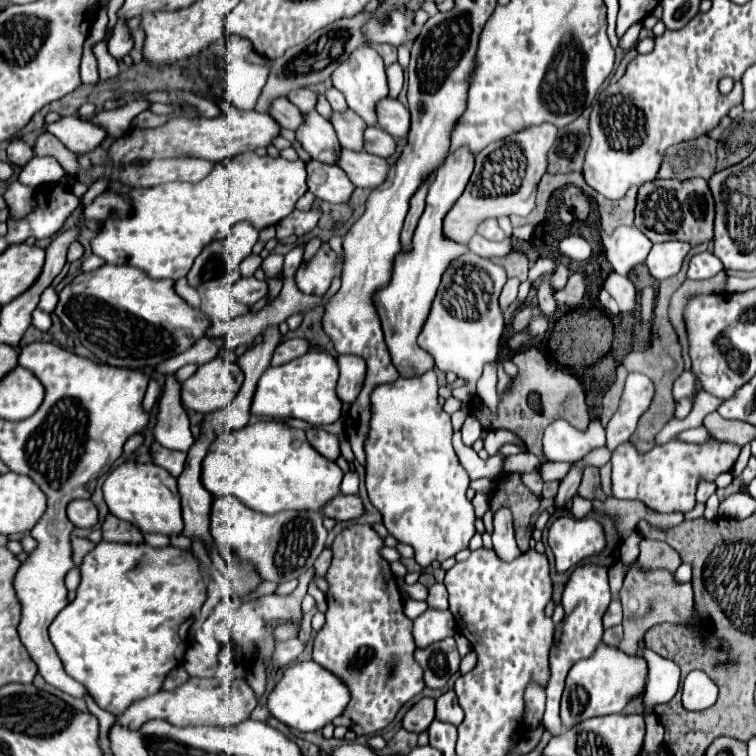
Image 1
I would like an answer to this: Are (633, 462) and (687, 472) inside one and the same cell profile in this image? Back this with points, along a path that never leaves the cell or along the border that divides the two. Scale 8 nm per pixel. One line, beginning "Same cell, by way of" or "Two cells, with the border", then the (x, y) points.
Same cell, by way of (666, 475)

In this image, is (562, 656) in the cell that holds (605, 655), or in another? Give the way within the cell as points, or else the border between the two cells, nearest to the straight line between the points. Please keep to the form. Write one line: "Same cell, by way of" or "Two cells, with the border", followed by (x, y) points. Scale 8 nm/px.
Two cells, with the border (564, 728), (560, 716), (560, 706), (568, 672), (572, 668), (573, 663), (591, 656), (594, 650), (604, 641)

